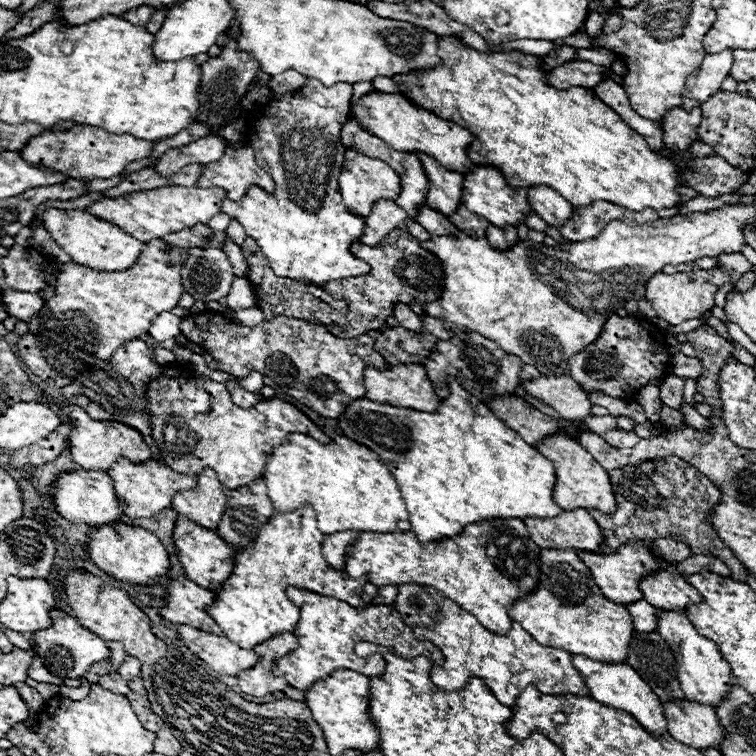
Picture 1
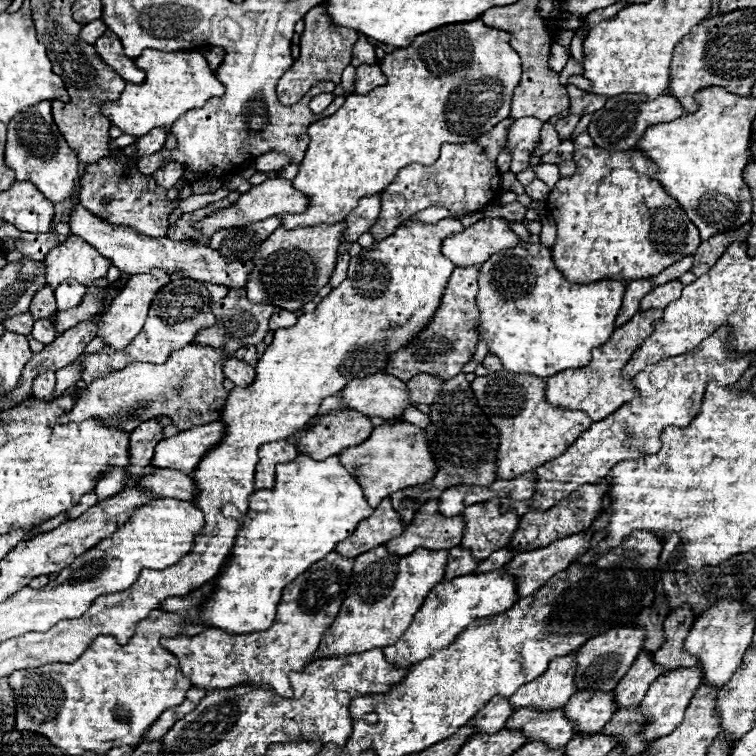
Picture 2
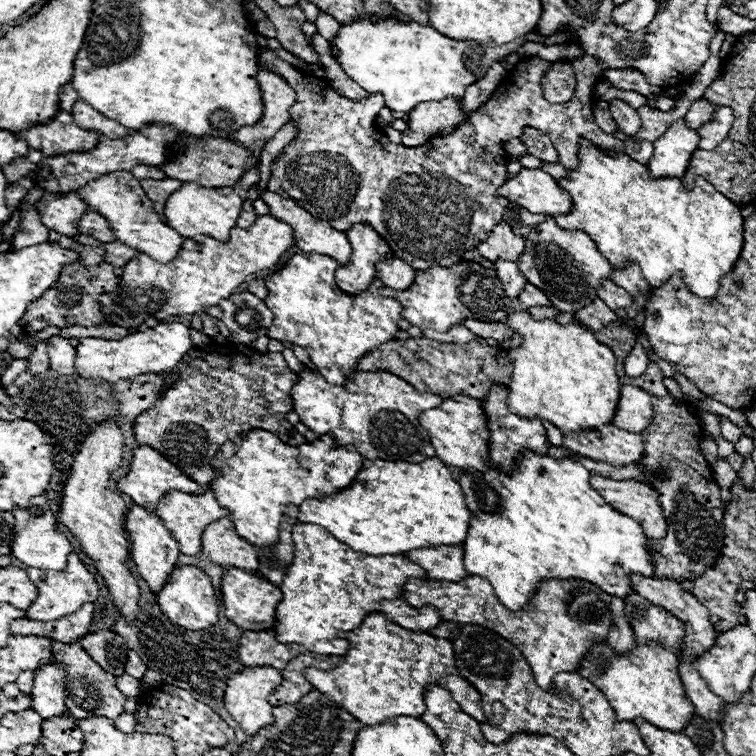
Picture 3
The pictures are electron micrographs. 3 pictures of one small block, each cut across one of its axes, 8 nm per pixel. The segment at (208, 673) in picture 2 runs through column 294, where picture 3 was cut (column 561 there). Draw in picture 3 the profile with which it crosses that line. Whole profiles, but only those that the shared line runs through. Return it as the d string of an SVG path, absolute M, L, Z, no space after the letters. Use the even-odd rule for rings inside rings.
M466 576L458 582L412 578L406 582L402 592L410 606L430 604L438 610L442 620L456 624L480 624L498 632L502 638L520 648L534 672L538 686L544 690L552 688L554 674L568 670L574 672L590 644L604 640L608 628L612 626L610 594L606 594L602 588L596 588L596 584L588 580L544 578L528 606L522 610L508 610L504 604L500 604L494 588L484 576Z

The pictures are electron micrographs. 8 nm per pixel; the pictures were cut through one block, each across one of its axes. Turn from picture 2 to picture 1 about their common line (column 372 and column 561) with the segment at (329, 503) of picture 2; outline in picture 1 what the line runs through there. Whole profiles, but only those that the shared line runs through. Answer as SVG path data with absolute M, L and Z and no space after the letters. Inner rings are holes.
M448 382L450 394L440 402L436 412L420 412L412 408L396 408L392 404L376 404L368 398L354 400L340 416L338 428L350 440L360 442L378 454L394 476L410 514L410 530L420 542L440 540L460 534L468 524L490 518L554 518L562 512L552 502L556 482L554 464L534 446L526 444L512 428L496 418L490 408L476 400L458 382Z

